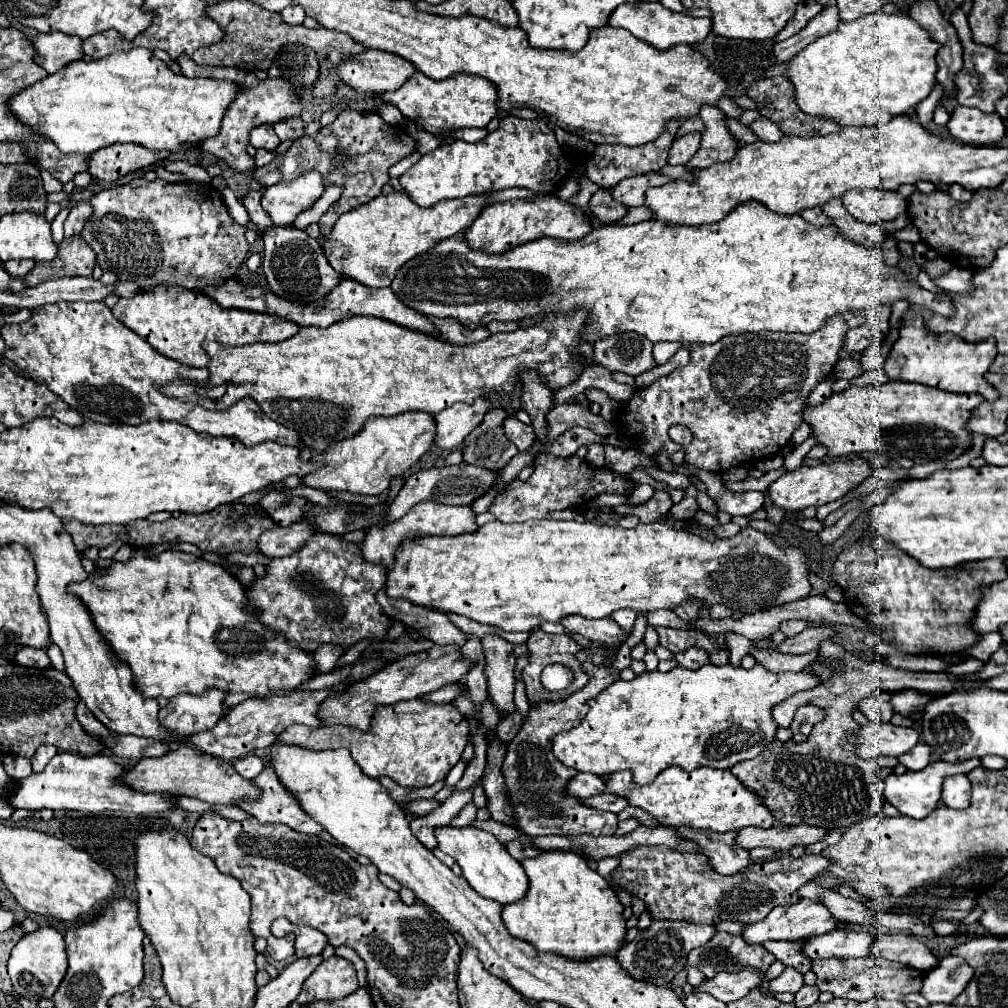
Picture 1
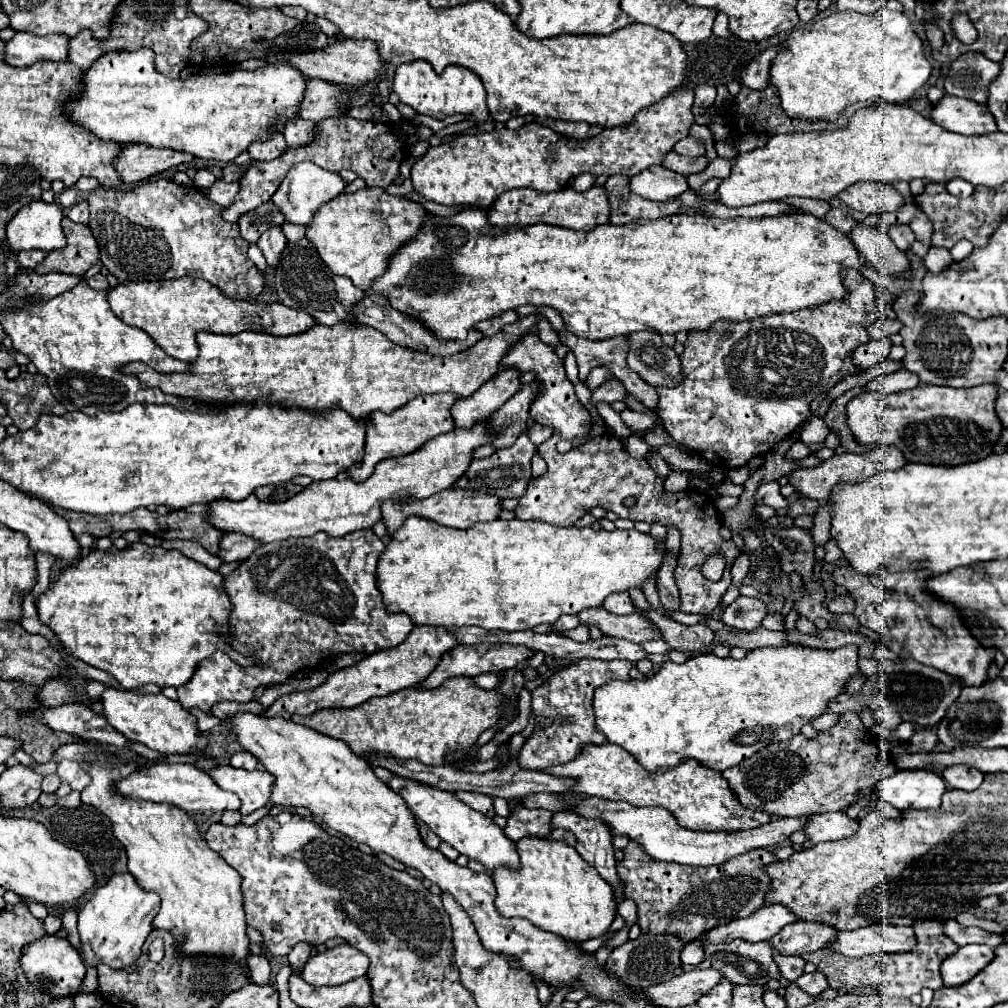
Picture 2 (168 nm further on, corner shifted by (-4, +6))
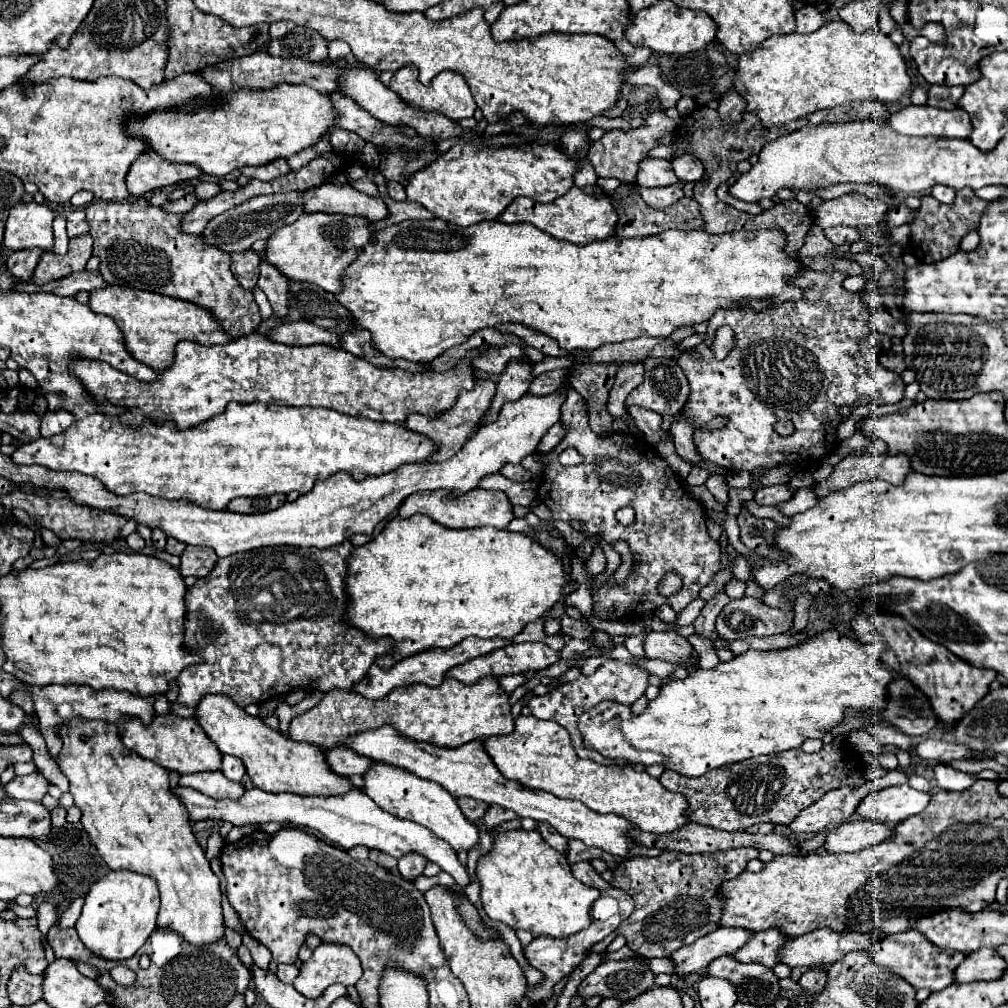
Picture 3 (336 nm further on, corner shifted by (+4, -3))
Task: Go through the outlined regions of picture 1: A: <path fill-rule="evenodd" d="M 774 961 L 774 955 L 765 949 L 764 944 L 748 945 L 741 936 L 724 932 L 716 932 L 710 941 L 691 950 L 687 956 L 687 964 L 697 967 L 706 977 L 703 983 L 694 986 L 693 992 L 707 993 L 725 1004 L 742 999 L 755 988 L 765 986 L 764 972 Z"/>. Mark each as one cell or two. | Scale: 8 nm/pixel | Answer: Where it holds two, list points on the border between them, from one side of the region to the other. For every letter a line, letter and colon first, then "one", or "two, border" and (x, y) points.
A: two, border (763, 972), (745, 966), (736, 971), (721, 971), (706, 978)

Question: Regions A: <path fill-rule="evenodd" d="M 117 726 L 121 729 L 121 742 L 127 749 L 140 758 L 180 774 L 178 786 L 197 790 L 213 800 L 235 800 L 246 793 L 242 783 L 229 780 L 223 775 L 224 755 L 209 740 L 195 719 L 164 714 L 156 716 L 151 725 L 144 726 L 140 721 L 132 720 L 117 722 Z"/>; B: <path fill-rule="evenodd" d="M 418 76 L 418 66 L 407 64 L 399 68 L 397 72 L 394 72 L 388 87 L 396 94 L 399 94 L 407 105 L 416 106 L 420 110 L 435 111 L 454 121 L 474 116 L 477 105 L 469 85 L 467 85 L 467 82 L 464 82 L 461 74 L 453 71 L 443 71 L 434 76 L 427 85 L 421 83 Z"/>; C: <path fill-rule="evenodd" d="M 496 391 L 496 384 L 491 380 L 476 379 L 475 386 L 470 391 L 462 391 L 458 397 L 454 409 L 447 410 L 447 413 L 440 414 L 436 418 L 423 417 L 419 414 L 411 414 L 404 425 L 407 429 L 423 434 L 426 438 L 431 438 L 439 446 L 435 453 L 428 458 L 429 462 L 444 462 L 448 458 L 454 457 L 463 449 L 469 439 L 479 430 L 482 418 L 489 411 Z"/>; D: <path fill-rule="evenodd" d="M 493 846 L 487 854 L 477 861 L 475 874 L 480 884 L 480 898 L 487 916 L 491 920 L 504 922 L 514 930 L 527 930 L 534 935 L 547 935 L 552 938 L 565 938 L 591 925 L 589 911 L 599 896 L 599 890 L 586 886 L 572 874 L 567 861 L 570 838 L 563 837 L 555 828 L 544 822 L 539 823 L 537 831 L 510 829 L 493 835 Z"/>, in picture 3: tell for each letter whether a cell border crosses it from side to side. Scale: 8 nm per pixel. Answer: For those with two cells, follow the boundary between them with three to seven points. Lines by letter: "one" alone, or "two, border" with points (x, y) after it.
A: two, border (221, 771), (198, 771), (180, 775)
B: one
C: one
D: two, border (537, 830), (540, 836), (552, 848), (565, 855)

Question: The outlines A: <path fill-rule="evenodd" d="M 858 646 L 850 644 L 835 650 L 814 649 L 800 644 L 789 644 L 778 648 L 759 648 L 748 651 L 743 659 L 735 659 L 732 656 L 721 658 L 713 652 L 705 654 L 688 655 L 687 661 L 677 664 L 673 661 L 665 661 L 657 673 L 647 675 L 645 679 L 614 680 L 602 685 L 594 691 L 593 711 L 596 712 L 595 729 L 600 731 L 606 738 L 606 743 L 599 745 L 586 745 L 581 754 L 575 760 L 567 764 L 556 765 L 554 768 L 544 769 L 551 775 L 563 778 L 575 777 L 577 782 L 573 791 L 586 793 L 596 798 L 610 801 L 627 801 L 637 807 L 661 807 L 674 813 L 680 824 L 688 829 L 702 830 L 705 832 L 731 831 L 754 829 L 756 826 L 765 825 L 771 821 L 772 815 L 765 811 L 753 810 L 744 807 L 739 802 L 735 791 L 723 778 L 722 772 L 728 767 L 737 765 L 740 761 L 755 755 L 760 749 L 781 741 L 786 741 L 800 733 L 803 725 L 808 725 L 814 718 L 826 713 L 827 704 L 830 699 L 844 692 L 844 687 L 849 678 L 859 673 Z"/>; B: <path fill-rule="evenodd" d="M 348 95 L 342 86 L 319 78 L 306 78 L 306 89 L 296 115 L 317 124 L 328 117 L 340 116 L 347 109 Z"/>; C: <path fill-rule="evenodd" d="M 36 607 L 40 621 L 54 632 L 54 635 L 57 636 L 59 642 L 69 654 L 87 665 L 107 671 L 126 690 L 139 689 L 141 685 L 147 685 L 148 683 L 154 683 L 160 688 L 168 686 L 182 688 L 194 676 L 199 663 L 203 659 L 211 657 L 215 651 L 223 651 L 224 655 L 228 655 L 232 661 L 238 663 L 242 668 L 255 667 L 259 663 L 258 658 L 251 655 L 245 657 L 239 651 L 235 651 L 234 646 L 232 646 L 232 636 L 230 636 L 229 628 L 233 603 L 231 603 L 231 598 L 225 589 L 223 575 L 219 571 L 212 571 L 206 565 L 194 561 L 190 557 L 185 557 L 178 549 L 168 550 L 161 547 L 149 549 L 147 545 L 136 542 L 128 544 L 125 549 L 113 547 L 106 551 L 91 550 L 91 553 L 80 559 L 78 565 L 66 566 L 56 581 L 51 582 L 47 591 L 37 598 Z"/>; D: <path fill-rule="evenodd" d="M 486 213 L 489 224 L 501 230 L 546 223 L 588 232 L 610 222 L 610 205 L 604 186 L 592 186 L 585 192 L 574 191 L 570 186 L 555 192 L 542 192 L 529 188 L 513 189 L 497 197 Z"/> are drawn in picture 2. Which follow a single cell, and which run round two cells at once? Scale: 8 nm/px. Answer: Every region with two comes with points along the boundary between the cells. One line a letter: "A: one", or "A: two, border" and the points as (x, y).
A: two, border (606, 742), (622, 747), (653, 773), (674, 767), (687, 758), (722, 771)
B: one
C: one
D: one

